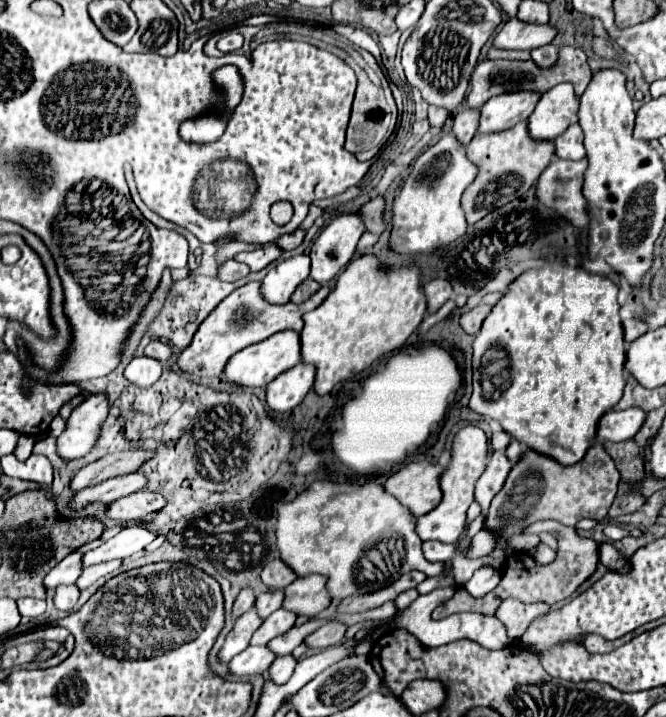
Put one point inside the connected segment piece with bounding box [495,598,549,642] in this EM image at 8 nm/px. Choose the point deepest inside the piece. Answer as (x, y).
(516, 616)

